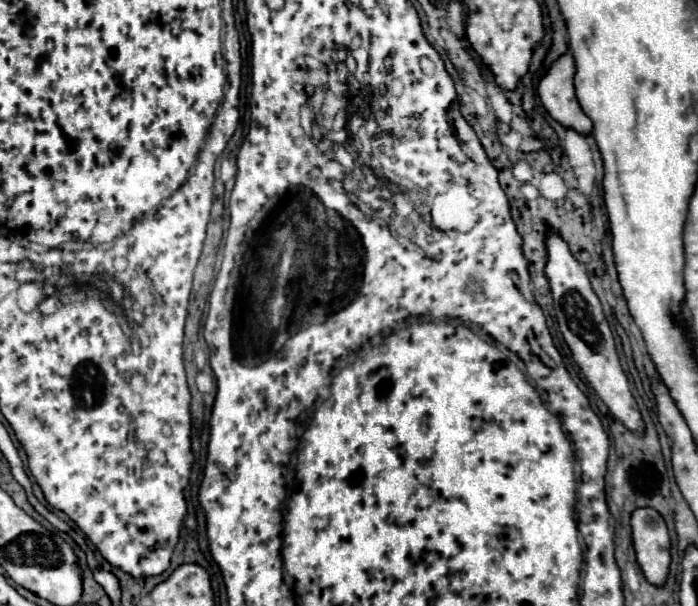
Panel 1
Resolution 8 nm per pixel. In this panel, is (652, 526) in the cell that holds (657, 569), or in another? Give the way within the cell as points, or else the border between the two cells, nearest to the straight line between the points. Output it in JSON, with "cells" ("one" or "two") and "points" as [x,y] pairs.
{"cells":"one","points":[[650,548]]}

